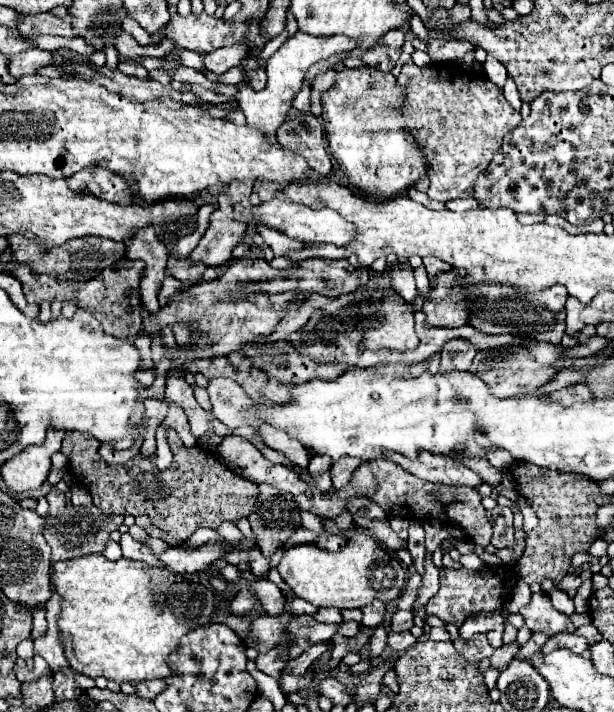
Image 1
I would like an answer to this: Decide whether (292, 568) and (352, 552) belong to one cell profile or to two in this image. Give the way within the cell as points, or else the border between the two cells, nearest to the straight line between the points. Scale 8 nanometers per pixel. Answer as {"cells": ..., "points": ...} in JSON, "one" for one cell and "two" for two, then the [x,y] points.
{"cells":"one","points":[[322,565]]}

